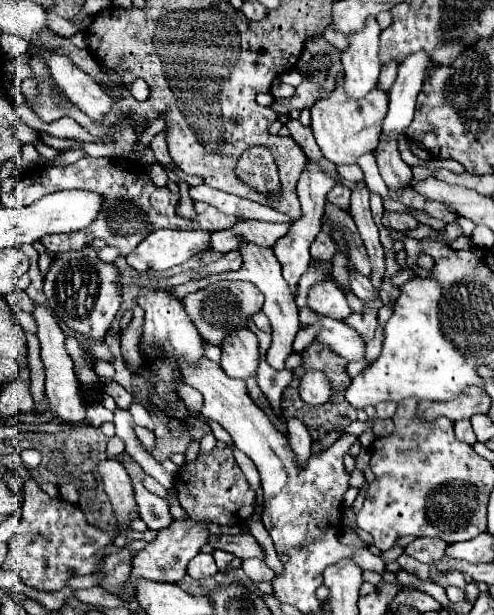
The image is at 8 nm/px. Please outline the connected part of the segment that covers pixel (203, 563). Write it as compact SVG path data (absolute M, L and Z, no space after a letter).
M197 554L187 566L187 574L195 580L211 578L215 572L217 572L217 566L215 566L215 560L211 554Z

